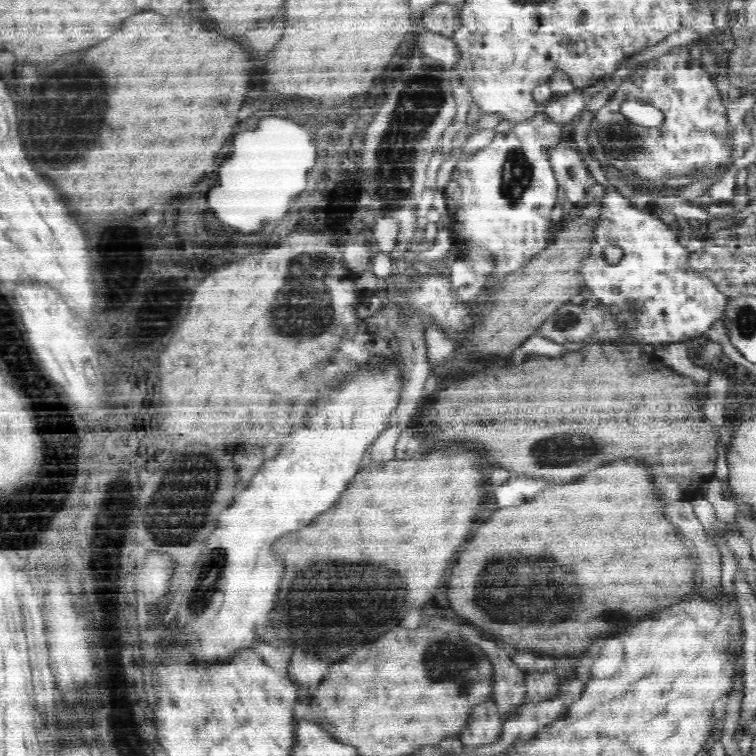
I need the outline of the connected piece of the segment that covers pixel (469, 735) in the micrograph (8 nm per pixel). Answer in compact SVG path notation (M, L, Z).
M494 706L478 708L476 714L478 714L476 722L472 722L466 728L466 732L460 736L464 750L480 750L502 738L504 722L502 722L502 717L496 714Z

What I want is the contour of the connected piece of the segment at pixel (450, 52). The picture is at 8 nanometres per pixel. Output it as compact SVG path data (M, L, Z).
M422 34L418 42L422 54L439 61L445 68L451 72L457 72L456 66L462 58L462 49L456 40L442 37L436 34Z

